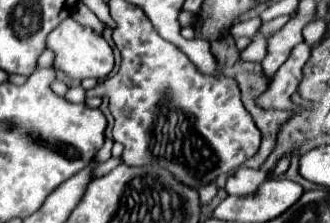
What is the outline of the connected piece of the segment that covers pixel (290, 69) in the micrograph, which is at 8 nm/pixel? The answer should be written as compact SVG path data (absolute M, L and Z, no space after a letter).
M299 42L291 50L287 62L279 68L267 90L256 100L256 104L259 107L264 109L273 107L275 109L291 110L294 113L300 111L300 108L292 103L291 94L299 86L301 70L305 66L305 60L309 58L309 52L311 52L311 48L305 42Z

